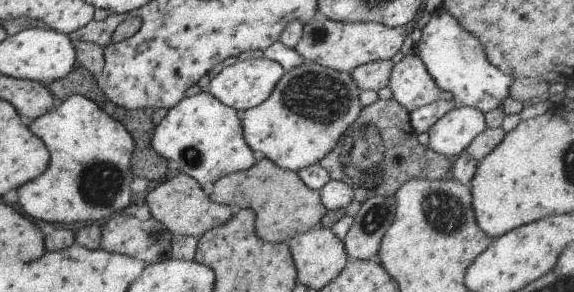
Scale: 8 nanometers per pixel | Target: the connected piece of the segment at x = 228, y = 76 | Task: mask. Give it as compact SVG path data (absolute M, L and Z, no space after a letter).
M269 58L243 60L237 62L237 64L222 68L215 77L210 79L207 91L224 106L242 113L246 109L255 107L265 101L271 95L273 86L284 73L283 67Z

